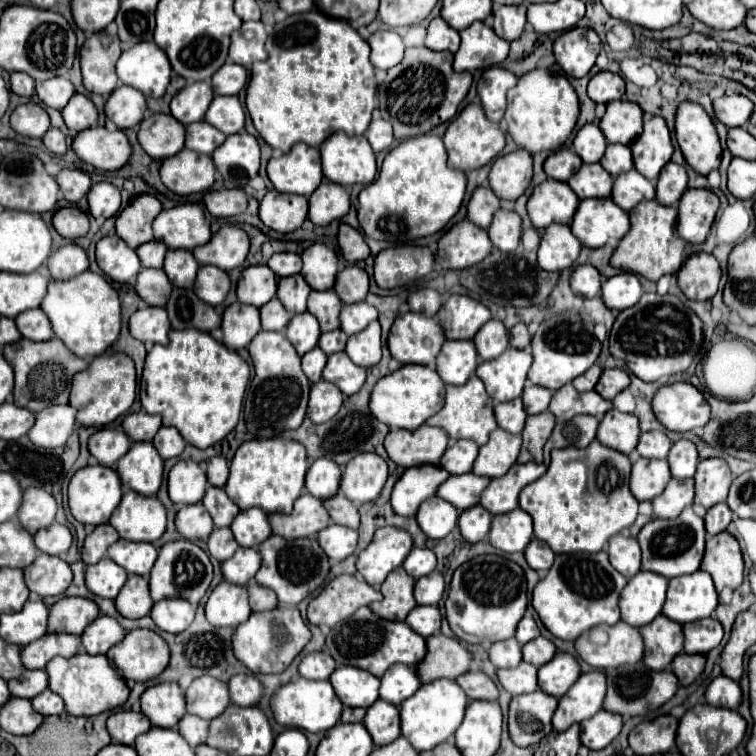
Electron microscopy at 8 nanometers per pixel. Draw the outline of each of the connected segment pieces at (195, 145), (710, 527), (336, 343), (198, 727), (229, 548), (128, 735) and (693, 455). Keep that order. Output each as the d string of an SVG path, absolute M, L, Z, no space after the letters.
M205 120L187 124L187 134L185 134L185 148L201 152L201 154L213 154L215 148L225 142L225 134L221 134L215 126L211 126Z
M725 502L721 504L715 504L713 508L707 510L707 516L705 516L705 526L707 526L707 532L711 536L727 530L729 522L733 520L733 512L729 510L729 506Z
M333 330L333 332L325 332L319 338L319 348L325 354L335 354L345 350L345 342L347 342L347 334L343 330Z
M185 714L179 722L179 732L183 734L183 738L189 742L189 746L199 746L205 742L205 734L209 730L209 722L191 714Z
M215 528L211 534L209 534L209 554L215 556L219 562L231 558L235 554L235 550L239 548L239 544L235 542L233 538L233 532L231 528Z
M115 712L107 718L107 730L111 738L119 744L133 746L139 734L145 734L151 728L151 722L141 712Z
M691 440L675 442L669 450L667 462L669 462L673 478L693 478L693 474L697 470L697 464L699 464L695 444Z

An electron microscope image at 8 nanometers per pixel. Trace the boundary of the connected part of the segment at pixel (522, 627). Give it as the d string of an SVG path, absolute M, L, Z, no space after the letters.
M531 616L521 618L521 622L519 622L519 626L517 626L517 634L515 634L517 642L519 642L519 644L527 644L529 640L533 640L533 638L537 638L537 636L539 636L539 628L537 628L535 620L533 620Z

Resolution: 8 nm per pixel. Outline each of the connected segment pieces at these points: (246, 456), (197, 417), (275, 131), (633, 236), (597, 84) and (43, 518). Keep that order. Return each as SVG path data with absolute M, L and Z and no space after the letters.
M267 438L267 440L247 440L243 442L229 468L229 480L225 484L227 496L239 506L239 510L249 510L253 506L269 512L289 514L293 510L293 502L303 492L303 480L307 472L307 456L305 446L287 440L287 438Z
M171 330L169 344L155 344L141 376L141 404L147 414L159 414L163 426L173 426L185 442L207 448L223 440L235 426L249 382L247 362L201 330Z
M313 8L303 14L287 16L283 22L277 22L269 32L265 50L269 58L265 62L255 62L251 66L251 80L245 92L245 106L257 128L259 136L281 152L297 142L309 146L319 146L329 134L343 130L349 136L361 136L367 132L371 122L371 112L375 108L375 90L377 80L373 64L369 62L369 44L349 26L345 20L329 18L321 10Z
M655 200L639 202L633 210L629 210L631 228L621 238L619 246L611 256L611 266L617 270L627 270L647 280L657 282L665 274L675 274L683 264L683 248L685 242L675 234L677 222L677 208L675 206L661 206Z
M599 72L589 82L589 98L593 102L611 102L619 100L625 94L625 80L613 72Z
M29 488L23 492L23 502L17 510L17 518L29 534L35 534L39 528L51 526L55 520L57 502L43 488Z

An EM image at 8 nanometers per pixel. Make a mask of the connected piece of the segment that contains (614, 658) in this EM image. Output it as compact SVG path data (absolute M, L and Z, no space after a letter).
M619 620L615 626L601 626L607 634L605 644L593 644L589 632L575 640L575 650L593 668L617 668L643 658L643 638L635 626Z

